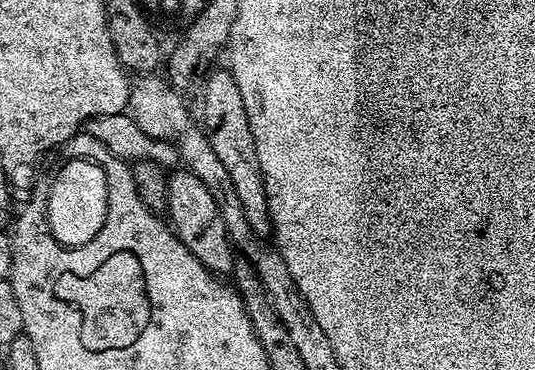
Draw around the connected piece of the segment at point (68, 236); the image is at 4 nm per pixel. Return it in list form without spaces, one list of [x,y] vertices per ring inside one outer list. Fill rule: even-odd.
[[[70,159],[63,165],[47,191],[49,231],[64,247],[82,247],[106,220],[107,179],[102,167],[87,159]]]

